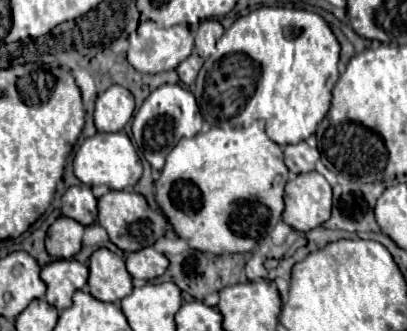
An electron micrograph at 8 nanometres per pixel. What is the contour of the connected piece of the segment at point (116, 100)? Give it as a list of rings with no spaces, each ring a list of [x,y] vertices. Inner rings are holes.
[[[110,86],[96,98],[94,124],[100,132],[120,132],[134,114],[134,96],[124,86]]]

